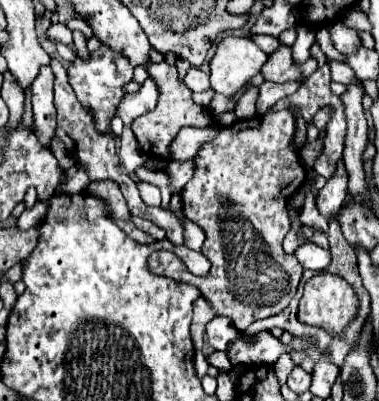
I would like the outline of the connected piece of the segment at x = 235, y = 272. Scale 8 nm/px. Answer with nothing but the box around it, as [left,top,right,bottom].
[182,110,304,332]

